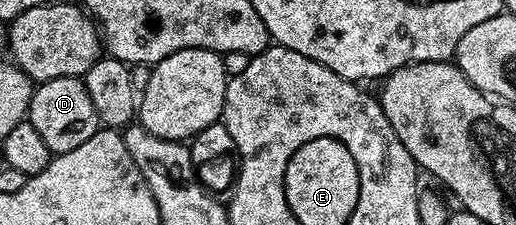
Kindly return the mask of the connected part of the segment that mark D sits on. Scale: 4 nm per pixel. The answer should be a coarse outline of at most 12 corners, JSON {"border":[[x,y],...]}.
{"border":[[85,79],[41,81],[28,123],[52,154],[100,127]]}

